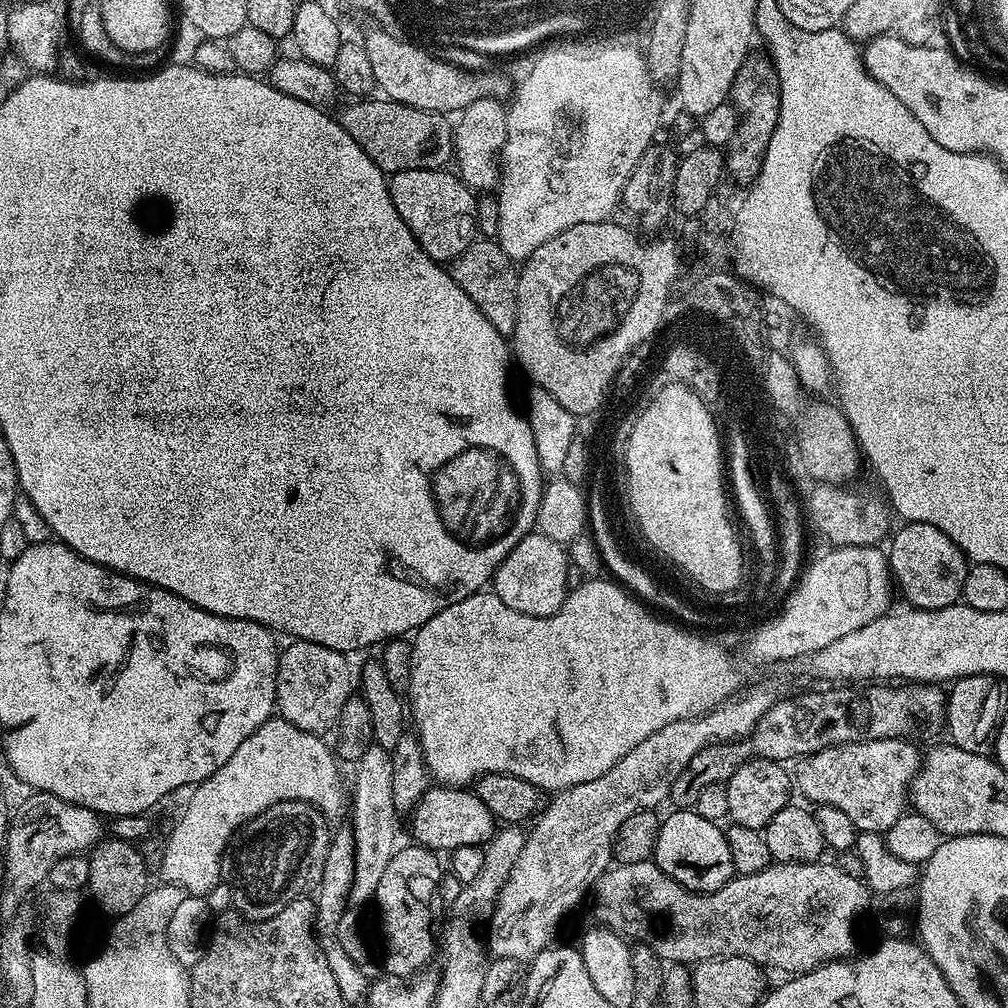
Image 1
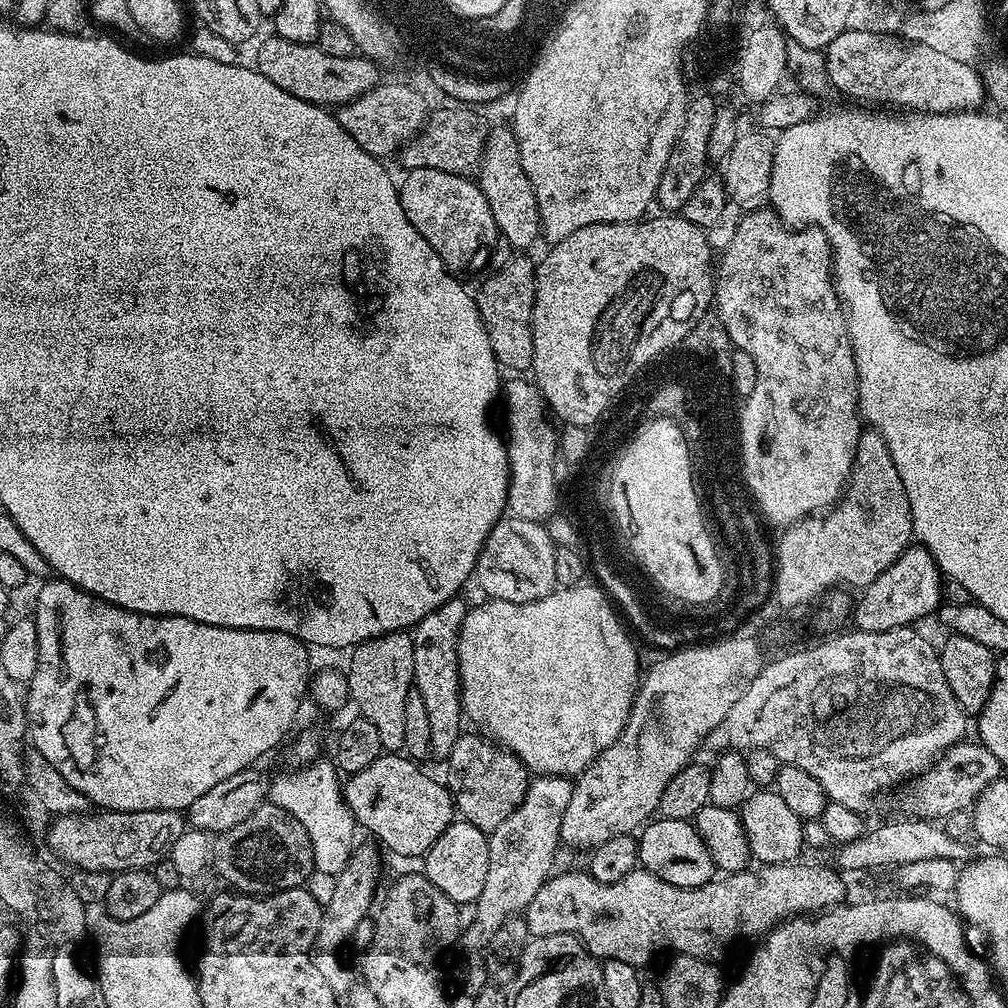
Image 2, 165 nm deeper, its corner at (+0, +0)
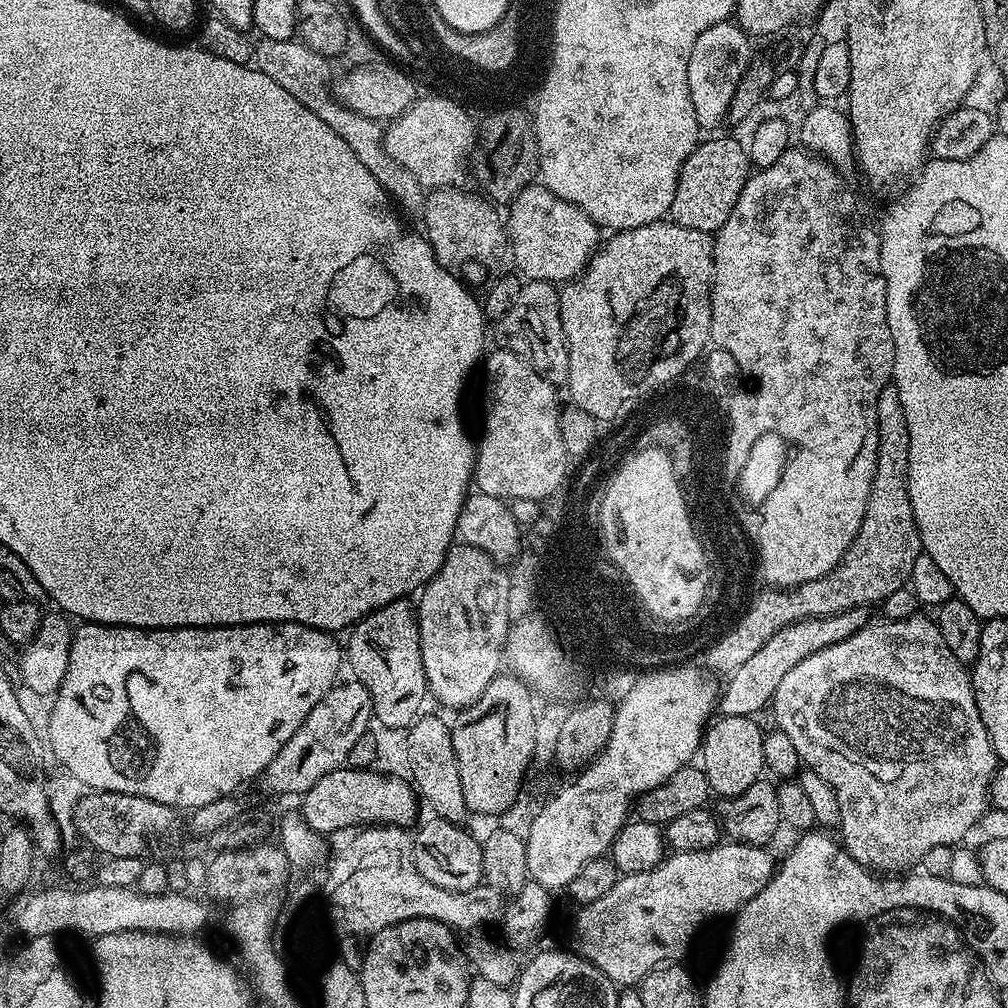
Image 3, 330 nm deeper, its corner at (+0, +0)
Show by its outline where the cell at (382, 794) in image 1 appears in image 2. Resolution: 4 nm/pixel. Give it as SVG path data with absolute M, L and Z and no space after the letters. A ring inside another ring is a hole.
M357 845L353 849L352 856L347 866L331 881L332 893L328 901L323 901L322 922L318 922L318 934L316 935L315 958L318 971L322 978L330 982L330 986L338 994L346 994L352 988L354 977L350 969L344 965L340 955L348 944L348 939L356 932L356 927L363 922L373 911L372 899L376 896L376 883L380 880L380 856L368 846Z

